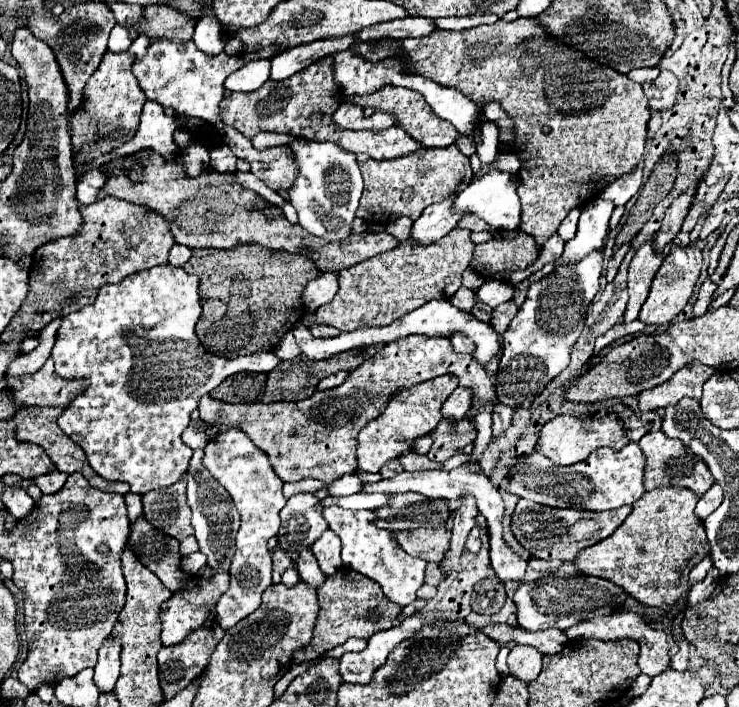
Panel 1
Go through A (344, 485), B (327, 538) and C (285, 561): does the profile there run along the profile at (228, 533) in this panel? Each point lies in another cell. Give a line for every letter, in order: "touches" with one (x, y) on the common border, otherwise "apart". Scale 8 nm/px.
A: apart
B: apart
C: apart

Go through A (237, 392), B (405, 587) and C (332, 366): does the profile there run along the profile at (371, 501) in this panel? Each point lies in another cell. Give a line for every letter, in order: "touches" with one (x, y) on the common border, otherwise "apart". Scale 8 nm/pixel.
A: apart
B: touches (348, 508)
C: apart

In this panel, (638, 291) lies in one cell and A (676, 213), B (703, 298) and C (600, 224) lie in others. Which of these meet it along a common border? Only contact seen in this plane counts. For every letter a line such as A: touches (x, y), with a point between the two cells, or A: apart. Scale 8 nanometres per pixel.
A: touches (656, 247)
B: apart
C: apart

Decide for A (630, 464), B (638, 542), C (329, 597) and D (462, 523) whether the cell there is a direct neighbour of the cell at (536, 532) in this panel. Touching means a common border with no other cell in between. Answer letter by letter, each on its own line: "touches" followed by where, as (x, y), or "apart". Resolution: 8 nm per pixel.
A: touches (572, 507)
B: touches (607, 536)
C: apart
D: apart

